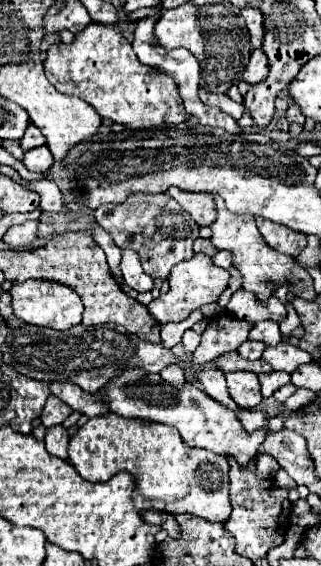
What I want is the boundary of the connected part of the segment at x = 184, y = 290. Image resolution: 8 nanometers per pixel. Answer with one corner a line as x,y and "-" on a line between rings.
195,253
193,259
185,261
185,263
179,263
171,269
171,275
169,275
169,285
171,289
161,295
159,299
153,299
147,309
149,313
161,323
171,323
171,321
183,321
189,317
191,311
195,309
201,309
203,305
209,305
209,303
215,303
219,299
219,295
227,289
227,283
229,283
231,275
229,271
213,265
211,257
205,255
205,253

